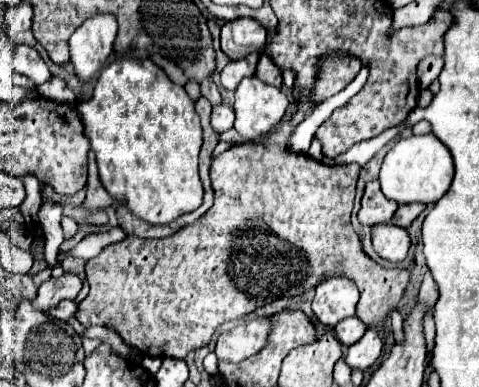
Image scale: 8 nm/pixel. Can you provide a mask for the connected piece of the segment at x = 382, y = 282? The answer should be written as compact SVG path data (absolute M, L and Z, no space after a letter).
M303 102L289 122L279 124L269 134L267 142L241 144L213 158L209 174L215 190L215 204L195 224L161 240L127 236L89 260L85 270L91 290L79 304L75 318L85 328L99 324L115 330L131 348L145 356L165 354L169 358L185 358L189 352L207 346L219 324L241 318L277 298L303 294L321 280L343 274L351 278L361 292L357 316L367 326L383 324L405 292L409 270L385 270L363 252L359 236L349 220L361 170L359 164L325 166L309 156L285 150L285 140L309 110L311 106Z

